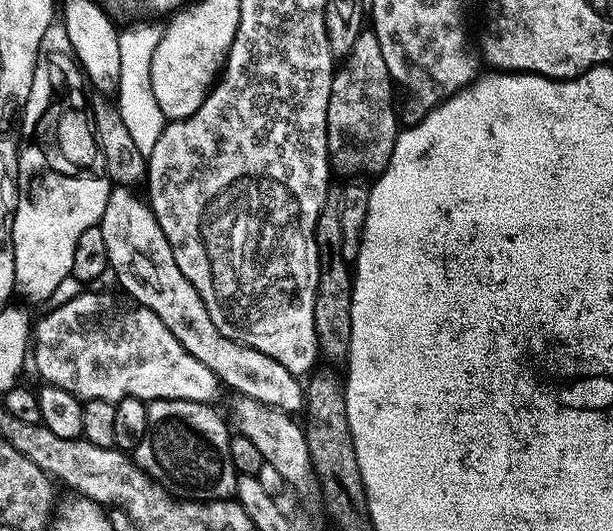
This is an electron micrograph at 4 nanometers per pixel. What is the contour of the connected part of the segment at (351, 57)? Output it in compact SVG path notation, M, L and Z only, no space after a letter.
M370 30L358 34L348 55L339 61L332 73L330 106L326 114L328 127L328 158L344 178L356 178L359 172L379 174L388 165L394 142L398 135L398 108L392 104L394 85L386 61L382 58L382 46Z

